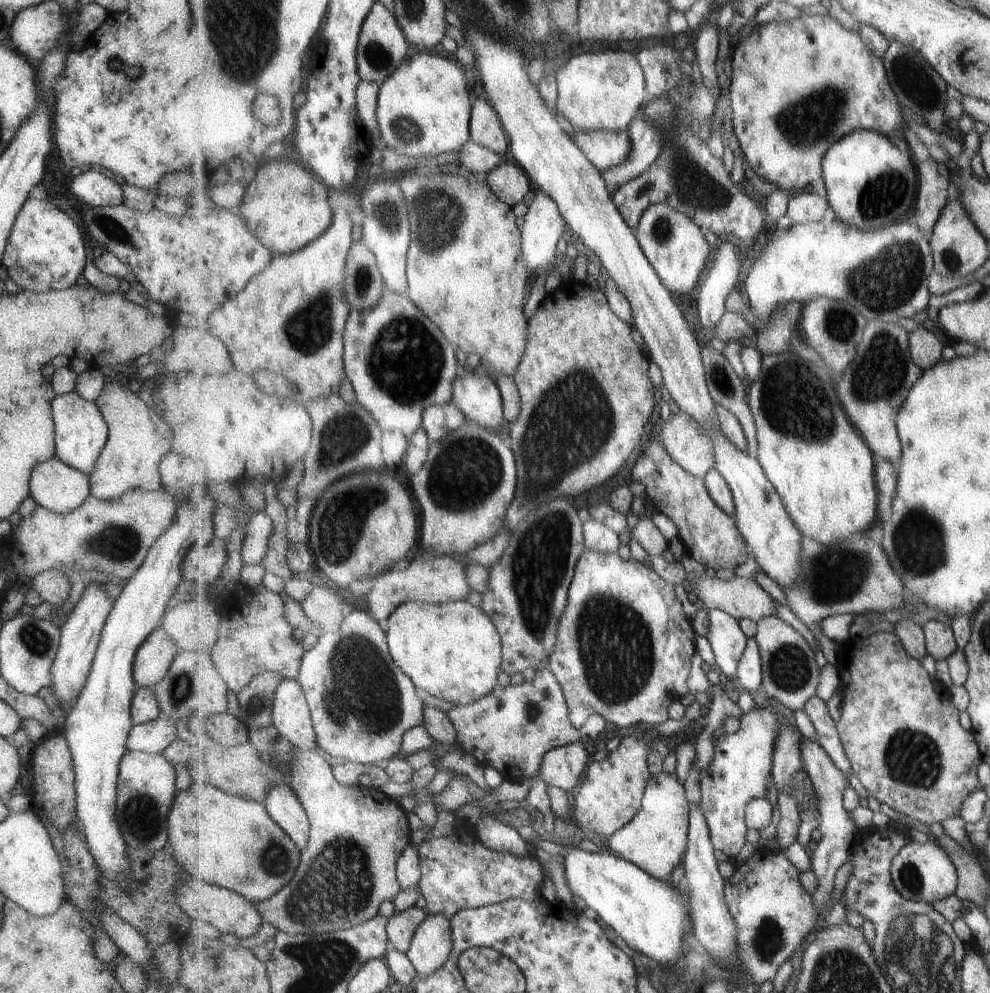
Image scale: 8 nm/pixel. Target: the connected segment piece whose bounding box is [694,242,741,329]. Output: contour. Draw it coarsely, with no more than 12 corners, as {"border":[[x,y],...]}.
{"border":[[717,249],[694,294],[701,326],[715,329],[738,288],[741,258]]}

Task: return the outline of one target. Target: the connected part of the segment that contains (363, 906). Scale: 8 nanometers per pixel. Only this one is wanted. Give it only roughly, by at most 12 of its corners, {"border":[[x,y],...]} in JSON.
{"border":[[274,724],[311,823],[297,878],[255,904],[290,935],[352,929],[404,890],[407,812],[337,782]]}

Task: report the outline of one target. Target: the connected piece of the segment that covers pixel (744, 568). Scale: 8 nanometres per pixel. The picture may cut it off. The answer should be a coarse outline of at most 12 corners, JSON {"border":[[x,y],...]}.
{"border":[[754,554],[729,579],[695,579],[705,608],[738,621],[778,614]]}

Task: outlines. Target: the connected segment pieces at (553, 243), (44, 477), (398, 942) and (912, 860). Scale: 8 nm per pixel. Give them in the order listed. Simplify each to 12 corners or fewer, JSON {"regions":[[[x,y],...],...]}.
{"regions":[[[539,188],[523,216],[530,270],[556,264],[568,229],[557,201]],[[53,456],[33,465],[28,496],[56,513],[76,509],[88,476]],[[418,907],[388,919],[388,939],[408,954],[428,912]],[[913,840],[893,859],[910,901],[956,894],[956,864],[937,841]]]}

